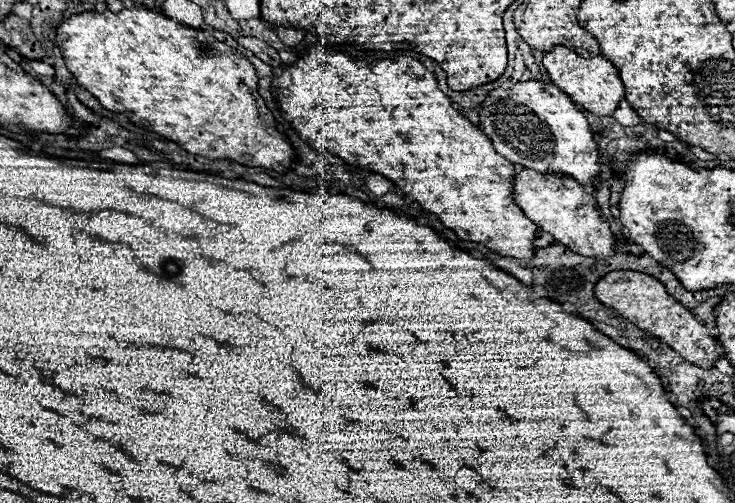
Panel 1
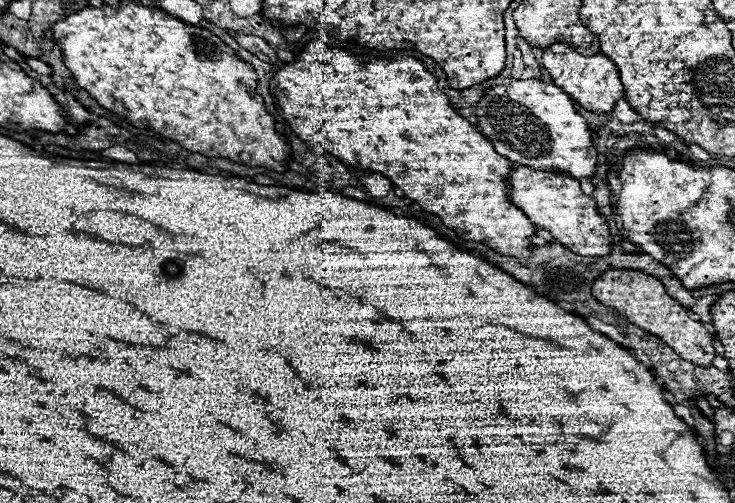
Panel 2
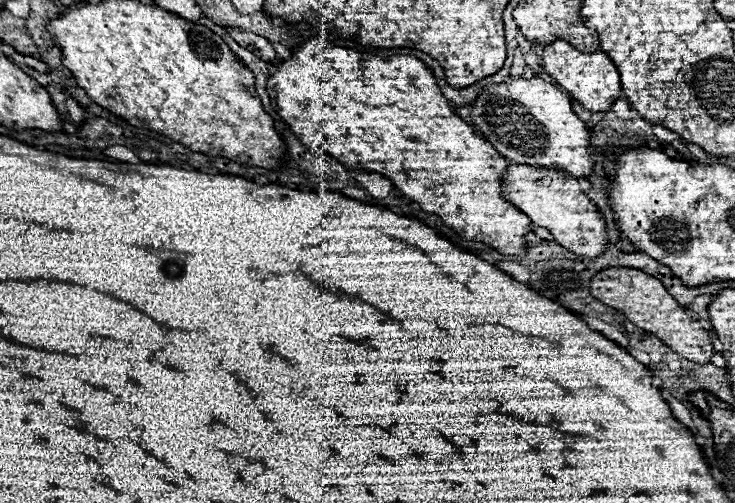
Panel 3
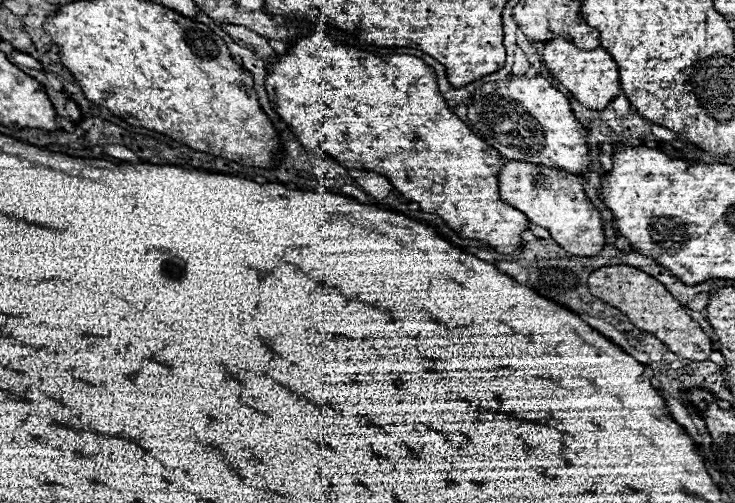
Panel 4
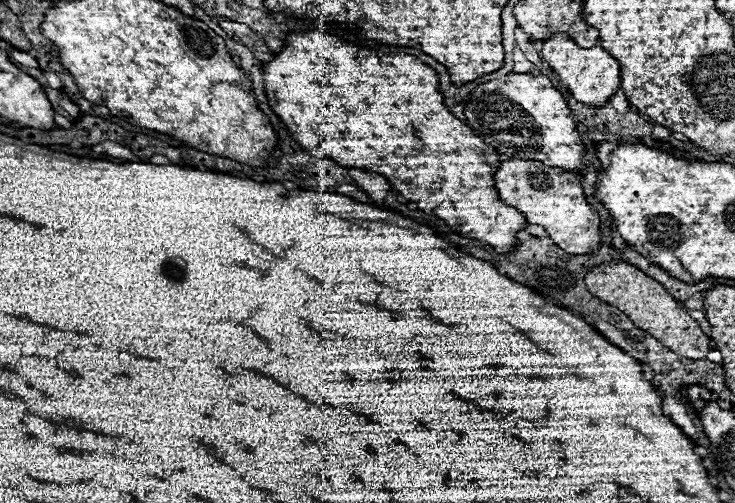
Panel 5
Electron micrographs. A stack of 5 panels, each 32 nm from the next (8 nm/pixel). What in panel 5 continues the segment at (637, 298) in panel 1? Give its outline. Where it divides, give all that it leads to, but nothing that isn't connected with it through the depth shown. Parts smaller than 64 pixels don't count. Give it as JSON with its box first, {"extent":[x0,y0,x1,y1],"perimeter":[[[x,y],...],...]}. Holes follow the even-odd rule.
{"extent":[584,260,710,360],"perimeter":[[[610,260],[592,268],[590,274],[584,276],[584,282],[594,296],[622,310],[634,322],[636,328],[648,332],[678,356],[702,360],[710,352],[710,338],[702,332],[698,322],[682,308],[678,300],[674,300],[666,292],[666,288],[660,282],[646,276],[636,266],[626,264],[624,260]]]}

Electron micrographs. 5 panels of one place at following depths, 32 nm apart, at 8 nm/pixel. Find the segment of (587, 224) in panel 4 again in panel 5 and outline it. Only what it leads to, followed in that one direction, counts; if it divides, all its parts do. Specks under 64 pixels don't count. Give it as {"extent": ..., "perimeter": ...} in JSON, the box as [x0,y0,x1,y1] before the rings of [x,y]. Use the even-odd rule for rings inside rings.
{"extent":[494,158,600,254],"perimeter":[[[504,158],[494,174],[498,196],[518,208],[528,224],[538,224],[568,254],[590,254],[600,246],[600,218],[586,202],[584,190],[574,172],[546,166],[544,162]]]}

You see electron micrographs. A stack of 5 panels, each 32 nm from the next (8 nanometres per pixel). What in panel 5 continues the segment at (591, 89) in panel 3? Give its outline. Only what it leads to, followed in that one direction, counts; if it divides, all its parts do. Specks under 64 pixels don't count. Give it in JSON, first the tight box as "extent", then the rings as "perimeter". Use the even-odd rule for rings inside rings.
{"extent":[542,32,620,108],"perimeter":[[[556,32],[544,40],[542,58],[560,76],[572,96],[592,108],[602,108],[610,100],[610,96],[620,90],[620,64],[602,46],[580,48],[568,34]]]}

